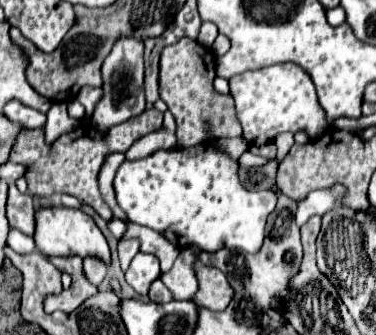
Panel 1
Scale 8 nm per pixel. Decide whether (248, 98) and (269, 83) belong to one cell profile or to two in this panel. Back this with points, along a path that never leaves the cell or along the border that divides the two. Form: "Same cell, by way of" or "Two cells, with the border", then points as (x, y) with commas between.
Same cell, by way of (264, 98)

